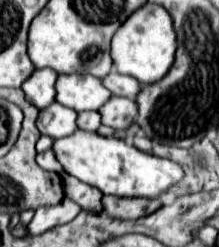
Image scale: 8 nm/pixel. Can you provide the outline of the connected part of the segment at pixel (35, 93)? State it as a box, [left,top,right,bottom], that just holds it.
[24,70,56,108]

